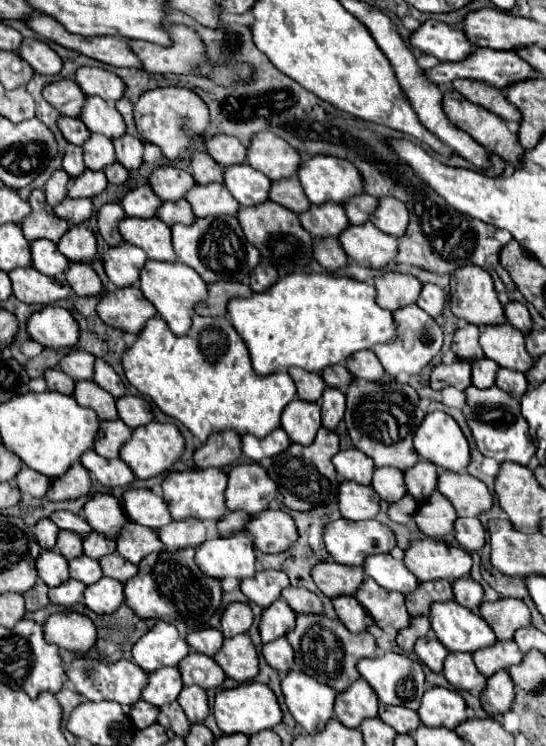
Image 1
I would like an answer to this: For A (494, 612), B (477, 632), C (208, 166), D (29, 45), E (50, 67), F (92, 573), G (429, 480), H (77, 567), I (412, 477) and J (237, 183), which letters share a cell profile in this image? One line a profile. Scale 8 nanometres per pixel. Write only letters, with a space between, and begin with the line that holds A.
A
B
C
D E
F H
G I
J

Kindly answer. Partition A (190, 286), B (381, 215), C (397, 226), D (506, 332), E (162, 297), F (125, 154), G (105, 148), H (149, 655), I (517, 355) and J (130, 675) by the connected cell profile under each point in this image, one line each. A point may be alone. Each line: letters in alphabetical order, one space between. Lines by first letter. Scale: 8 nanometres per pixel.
A E
B C
D I
F
G
H
J

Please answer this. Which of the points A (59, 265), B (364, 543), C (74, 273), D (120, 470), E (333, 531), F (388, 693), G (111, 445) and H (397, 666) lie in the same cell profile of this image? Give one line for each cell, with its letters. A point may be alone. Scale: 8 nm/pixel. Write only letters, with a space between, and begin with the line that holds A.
A
B E
C
D
F H
G

